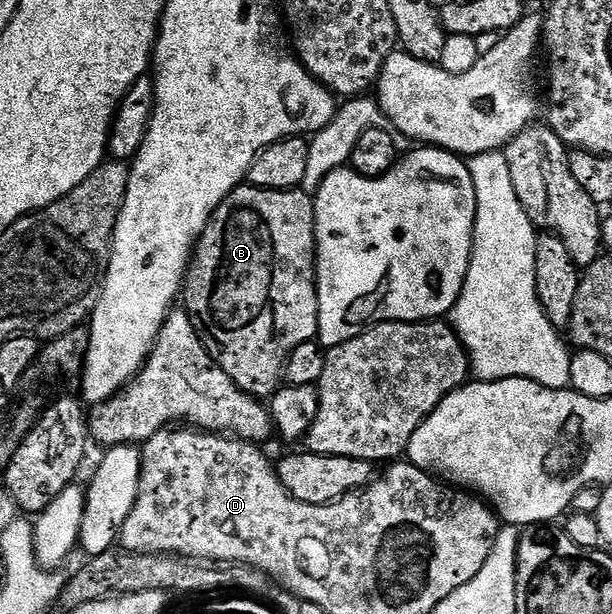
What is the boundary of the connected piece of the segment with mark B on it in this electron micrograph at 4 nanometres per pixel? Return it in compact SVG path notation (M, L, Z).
M243 184L236 187L230 195L219 204L210 222L198 238L194 247L184 283L184 309L189 314L204 348L214 357L214 365L219 366L240 389L259 400L270 400L284 382L286 362L291 352L300 344L313 342L318 337L318 271L316 255L318 241L314 227L314 200L305 190L262 190L259 186Z

